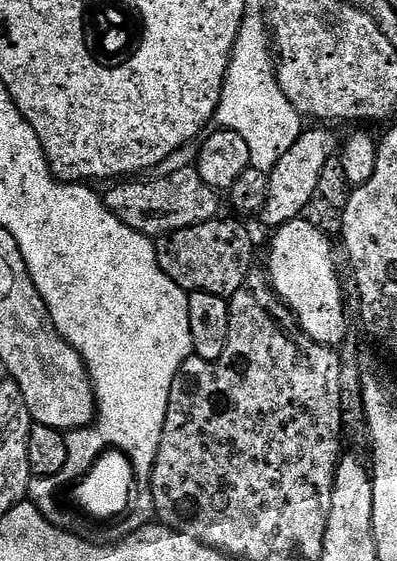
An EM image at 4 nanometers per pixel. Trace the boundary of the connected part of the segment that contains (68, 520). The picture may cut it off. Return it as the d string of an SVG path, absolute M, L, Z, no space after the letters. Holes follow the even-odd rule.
M99 450L99 460L91 464L88 473L53 486L53 490L57 490L57 498L61 498L61 506L53 506L45 519L55 528L94 544L107 544L107 536L115 534L121 526L125 526L128 534L133 534L150 525L154 517L153 506L125 506L125 502L121 502L125 494L133 494L133 490L137 490L129 455L126 450ZM81 482L85 482L85 486L81 486Z

